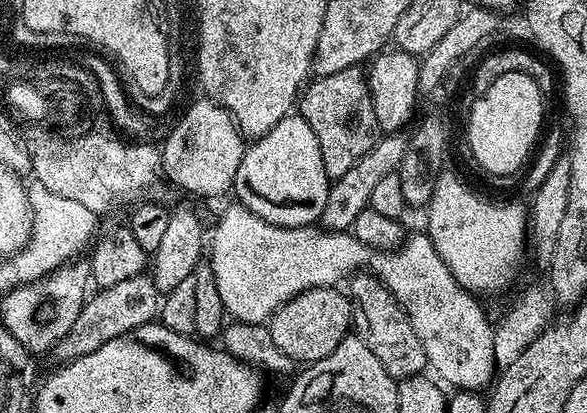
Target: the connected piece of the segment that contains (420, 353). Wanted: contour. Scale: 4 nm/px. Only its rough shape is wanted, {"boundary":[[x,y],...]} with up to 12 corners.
{"boundary":[[376,276],[349,280],[353,330],[395,381],[423,374],[424,345]]}

